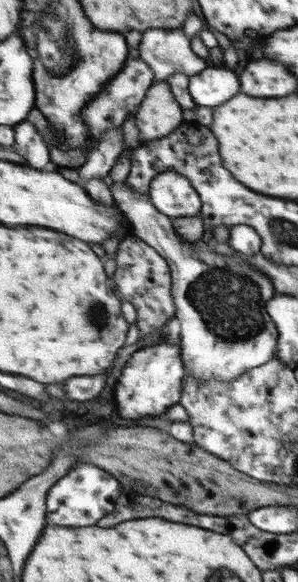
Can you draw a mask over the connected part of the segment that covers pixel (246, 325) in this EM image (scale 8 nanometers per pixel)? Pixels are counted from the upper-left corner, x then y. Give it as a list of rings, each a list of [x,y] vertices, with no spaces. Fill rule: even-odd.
[[[114,182],[112,185],[116,204],[125,213],[135,229],[136,236],[153,246],[169,262],[173,273],[173,297],[180,320],[182,362],[188,374],[210,382],[234,382],[244,372],[266,365],[277,356],[279,331],[277,324],[267,312],[270,300],[277,293],[273,280],[261,270],[242,259],[225,257],[216,253],[201,253],[178,237],[172,218],[166,217],[154,206],[148,194],[136,192],[129,183]]]

